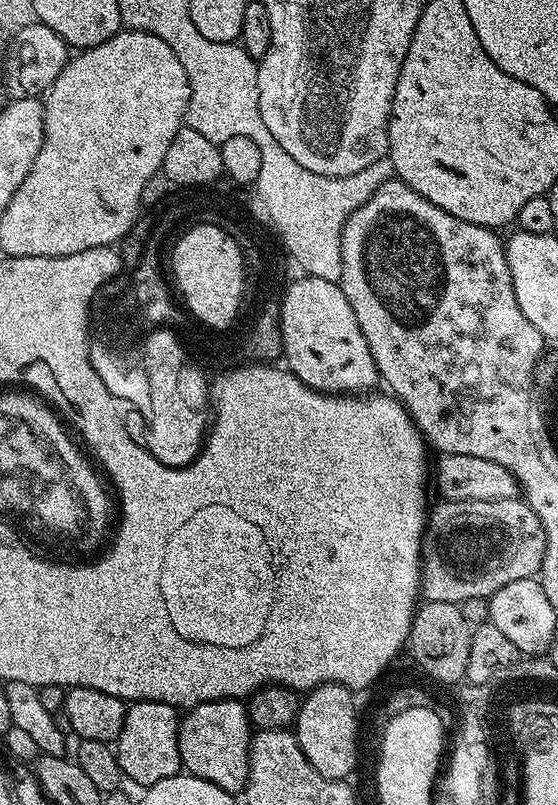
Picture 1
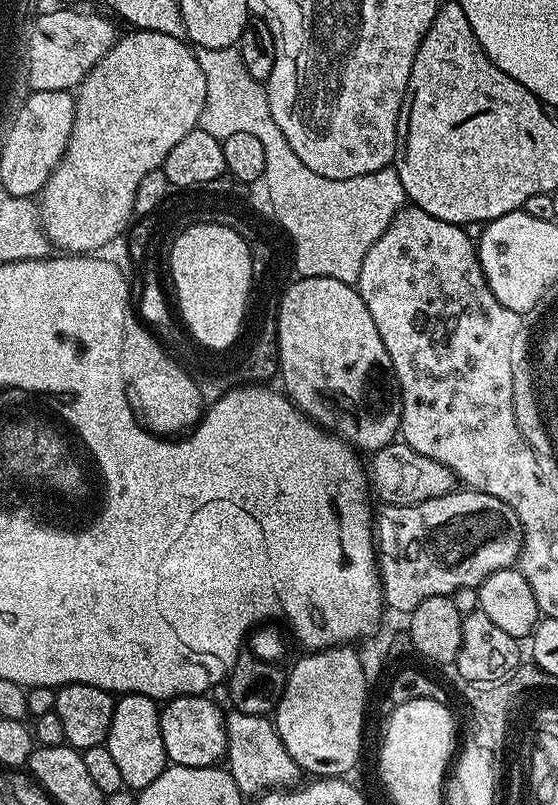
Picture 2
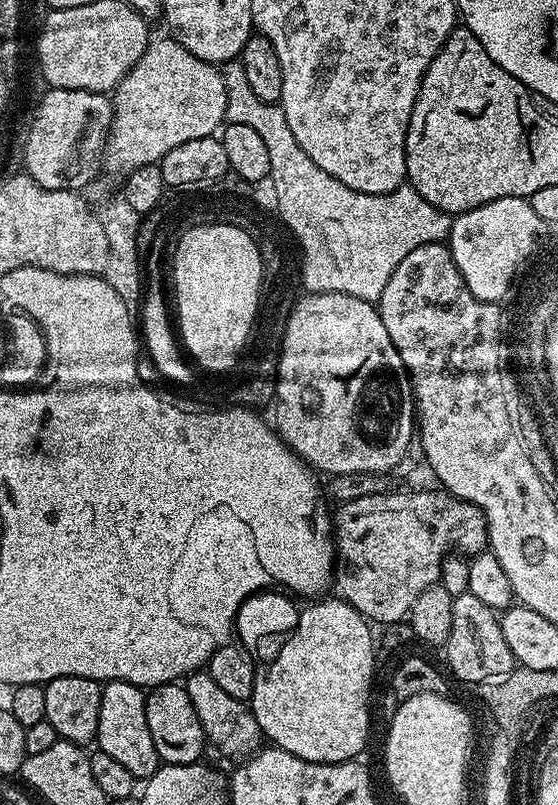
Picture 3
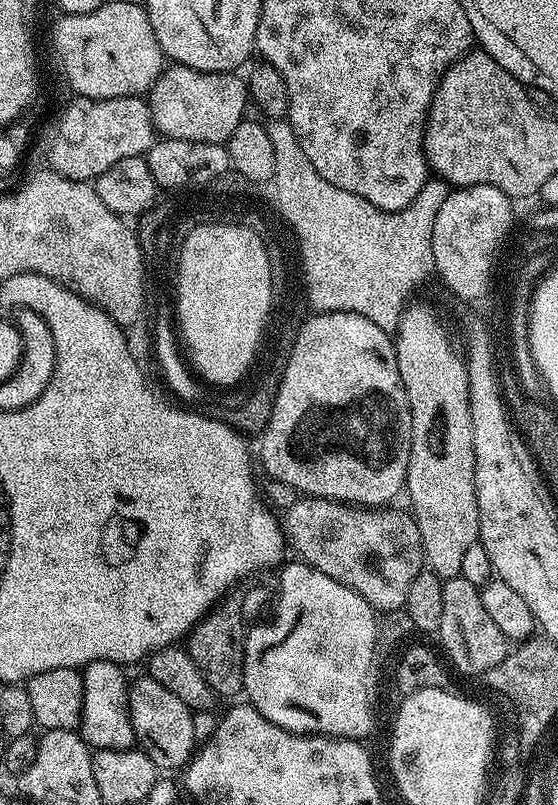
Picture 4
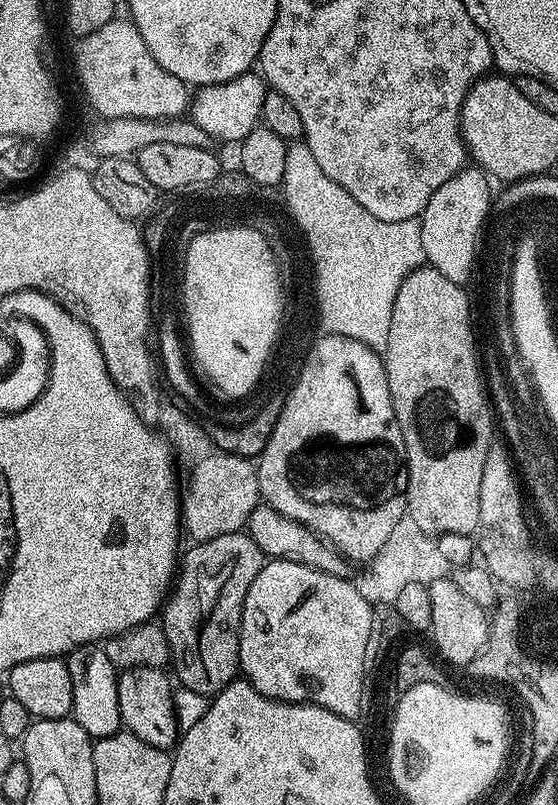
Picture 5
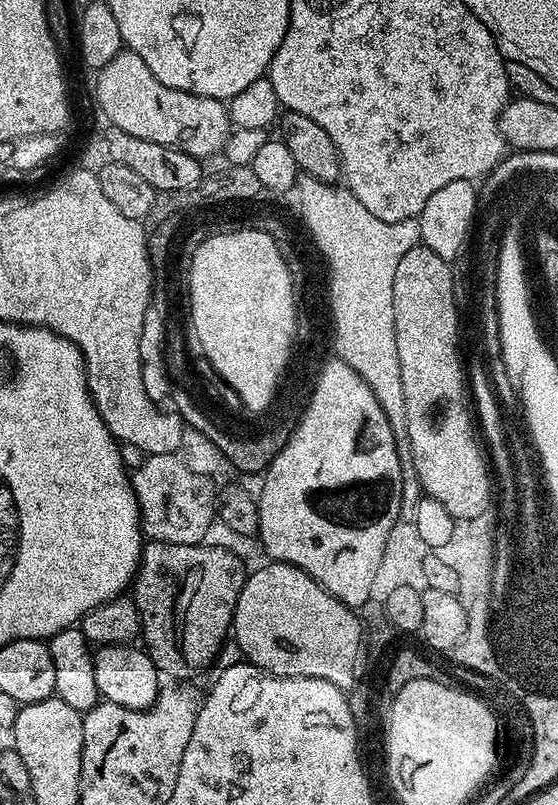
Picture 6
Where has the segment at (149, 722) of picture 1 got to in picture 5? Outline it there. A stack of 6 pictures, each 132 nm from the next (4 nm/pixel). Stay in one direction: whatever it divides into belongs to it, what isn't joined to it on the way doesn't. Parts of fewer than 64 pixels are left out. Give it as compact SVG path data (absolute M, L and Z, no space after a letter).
M99 643L80 644L70 653L67 653L66 663L70 670L70 686L74 686L74 706L71 719L86 730L86 734L93 741L112 736L121 731L120 719L120 689L118 688L118 669L110 658L106 658L106 650Z

